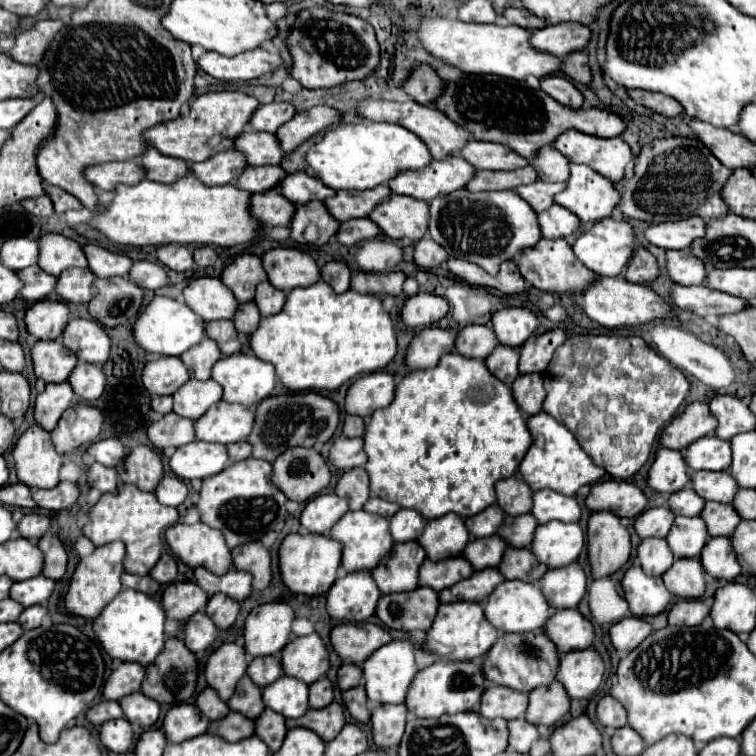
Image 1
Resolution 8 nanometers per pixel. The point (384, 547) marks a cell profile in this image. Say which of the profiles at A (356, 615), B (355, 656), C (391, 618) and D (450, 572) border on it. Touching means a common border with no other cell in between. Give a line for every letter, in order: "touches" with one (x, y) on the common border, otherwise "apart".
A: touches (357, 570)
B: apart
C: apart
D: apart

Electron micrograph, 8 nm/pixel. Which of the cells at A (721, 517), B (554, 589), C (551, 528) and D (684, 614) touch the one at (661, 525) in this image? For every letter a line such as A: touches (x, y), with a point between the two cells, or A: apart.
A: apart
B: apart
C: apart
D: apart

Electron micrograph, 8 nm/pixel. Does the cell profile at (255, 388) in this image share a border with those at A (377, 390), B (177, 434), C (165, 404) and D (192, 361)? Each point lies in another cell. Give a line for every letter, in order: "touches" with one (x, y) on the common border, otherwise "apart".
A: apart
B: apart
C: apart
D: touches (213, 366)

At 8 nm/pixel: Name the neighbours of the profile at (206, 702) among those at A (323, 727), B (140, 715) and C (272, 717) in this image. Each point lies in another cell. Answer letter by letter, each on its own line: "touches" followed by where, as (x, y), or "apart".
A: apart
B: apart
C: apart

